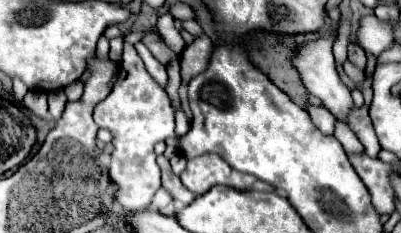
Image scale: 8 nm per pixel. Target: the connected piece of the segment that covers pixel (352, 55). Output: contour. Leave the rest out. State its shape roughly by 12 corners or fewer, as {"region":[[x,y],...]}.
{"region":[[357,44],[348,46],[348,59],[361,70],[366,68],[365,52]]}

